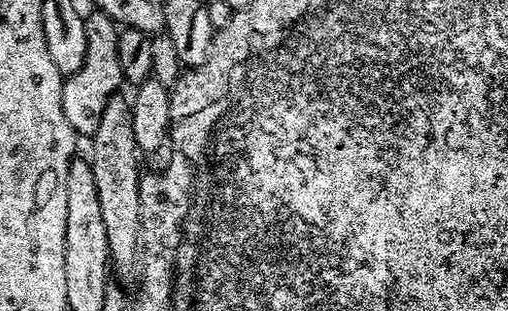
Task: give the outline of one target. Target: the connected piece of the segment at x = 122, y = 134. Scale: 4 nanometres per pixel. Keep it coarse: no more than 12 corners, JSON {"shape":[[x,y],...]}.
{"shape":[[112,96],[90,137],[107,255],[140,263],[139,158],[131,105]]}

